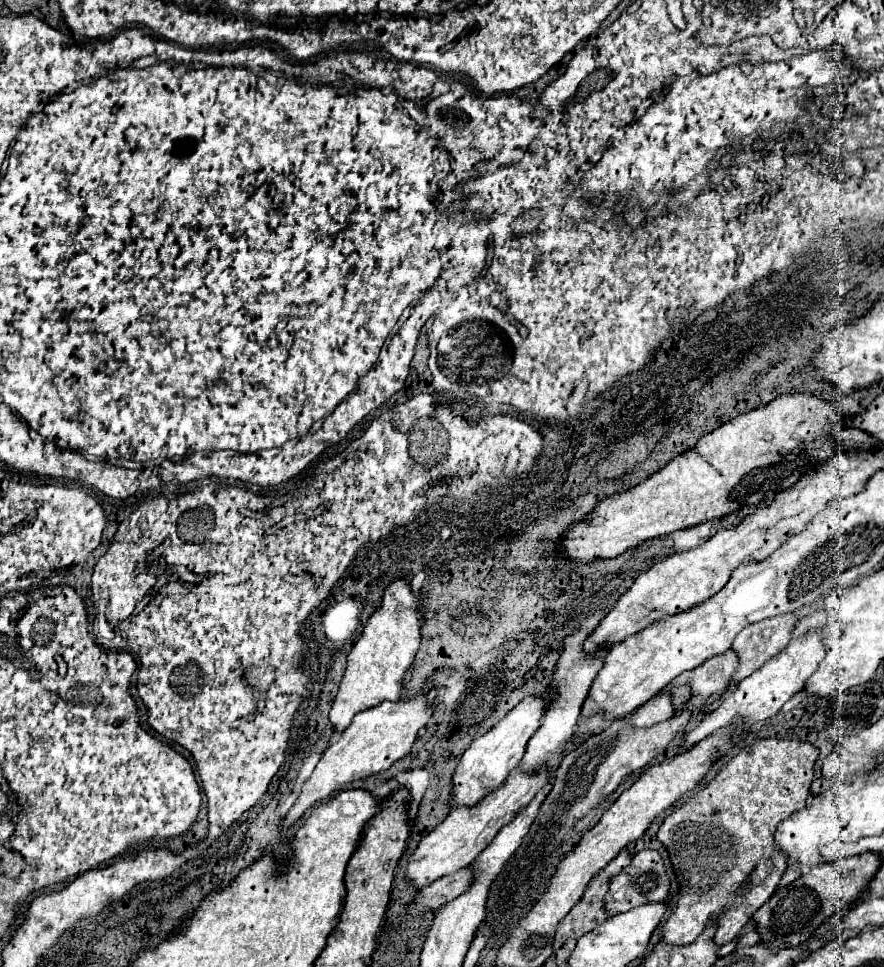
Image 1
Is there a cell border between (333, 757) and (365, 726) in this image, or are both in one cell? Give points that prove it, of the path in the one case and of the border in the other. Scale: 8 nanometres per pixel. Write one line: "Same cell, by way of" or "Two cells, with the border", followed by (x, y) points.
Same cell, by way of (338, 761)

